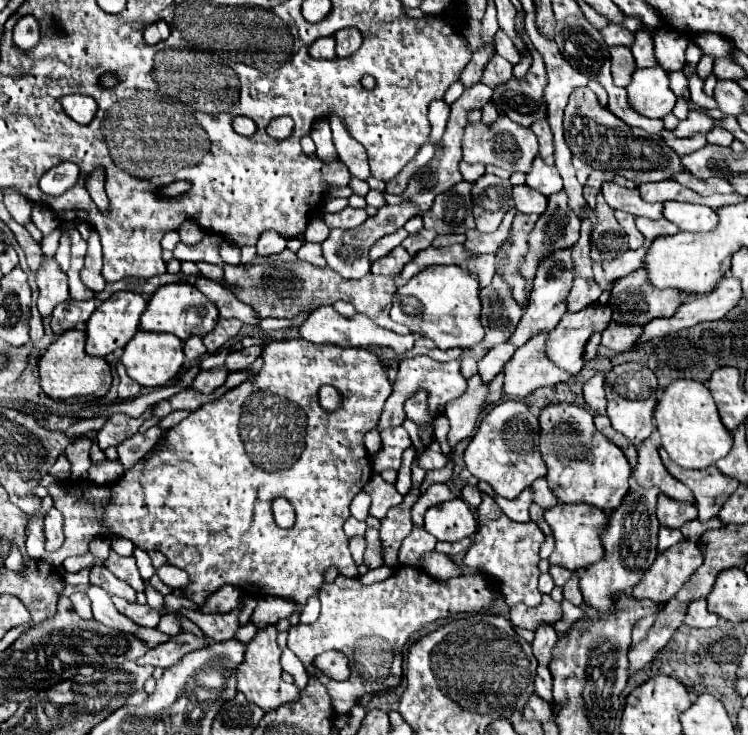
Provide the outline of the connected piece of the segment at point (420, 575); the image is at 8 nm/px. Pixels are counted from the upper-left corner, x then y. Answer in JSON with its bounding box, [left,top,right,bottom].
[287,566,493,714]

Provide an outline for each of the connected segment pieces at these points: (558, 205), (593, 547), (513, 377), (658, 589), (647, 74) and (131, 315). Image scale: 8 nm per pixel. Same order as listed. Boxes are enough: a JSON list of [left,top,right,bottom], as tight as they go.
[[521,190,579,284],[545,504,609,570],[503,332,573,398],[633,540,703,604],[625,66,677,118],[85,292,145,356]]

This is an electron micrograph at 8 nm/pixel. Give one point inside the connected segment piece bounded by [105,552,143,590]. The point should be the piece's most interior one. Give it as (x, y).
(124, 567)

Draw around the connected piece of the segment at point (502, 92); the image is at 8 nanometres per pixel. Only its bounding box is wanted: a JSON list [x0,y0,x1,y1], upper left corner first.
[491,25,547,126]

